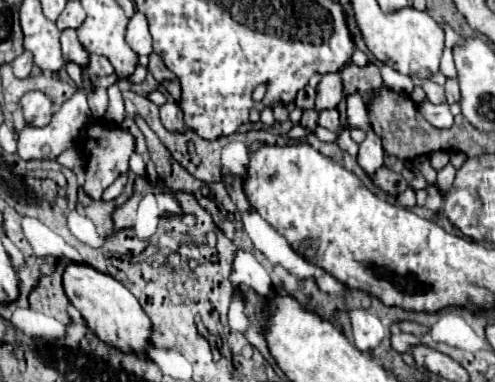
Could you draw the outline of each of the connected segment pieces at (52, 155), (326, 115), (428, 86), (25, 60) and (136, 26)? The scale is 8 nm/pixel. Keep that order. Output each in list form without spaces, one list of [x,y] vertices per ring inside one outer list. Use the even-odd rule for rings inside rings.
[[[68,61],[66,63],[66,71],[68,75],[76,81],[78,85],[78,93],[74,97],[70,97],[50,119],[50,123],[46,127],[24,127],[20,133],[18,133],[18,155],[26,161],[30,159],[56,159],[62,151],[74,147],[78,143],[78,137],[80,137],[80,131],[92,121],[92,113],[90,113],[90,107],[88,107],[88,101],[86,101],[86,93],[82,91],[82,75],[80,75],[80,65]]]
[[[337,109],[321,111],[318,118],[318,125],[332,132],[337,133],[341,126],[340,116]]]
[[[424,81],[422,83],[422,89],[424,89],[424,93],[426,93],[426,99],[430,101],[430,103],[434,103],[434,105],[438,105],[438,103],[444,103],[446,101],[446,95],[444,95],[444,89],[438,85],[438,83],[434,83],[434,81]]]
[[[24,51],[20,57],[16,57],[16,59],[12,61],[12,69],[14,69],[14,75],[16,75],[18,79],[28,77],[30,71],[32,71],[32,53]]]
[[[136,11],[129,20],[126,29],[126,43],[132,47],[138,55],[150,55],[152,53],[152,37],[148,33],[148,21],[142,13]]]

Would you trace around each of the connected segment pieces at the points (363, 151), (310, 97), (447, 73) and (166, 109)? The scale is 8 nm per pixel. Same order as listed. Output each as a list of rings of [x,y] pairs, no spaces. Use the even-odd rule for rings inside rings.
[[[368,131],[364,143],[360,143],[356,161],[358,165],[368,173],[374,175],[378,169],[384,167],[384,149],[382,149],[382,141],[374,131]]]
[[[306,85],[296,95],[296,107],[300,107],[300,109],[312,109],[314,107],[314,97],[316,97],[316,91],[310,85]]]
[[[445,49],[443,51],[440,63],[440,72],[442,72],[442,74],[447,78],[457,79],[457,70],[451,49]]]
[[[168,101],[166,105],[160,107],[160,119],[162,119],[162,125],[170,131],[170,133],[184,133],[188,127],[184,125],[184,119],[182,119],[182,109],[174,103],[174,101]]]

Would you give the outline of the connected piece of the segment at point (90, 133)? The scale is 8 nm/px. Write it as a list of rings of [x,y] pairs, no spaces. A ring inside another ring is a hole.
[[[92,123],[86,129],[86,183],[84,183],[84,191],[94,197],[100,199],[102,191],[112,185],[122,173],[128,171],[128,159],[134,153],[134,137],[130,133],[126,133],[120,127],[108,127],[102,123]]]

